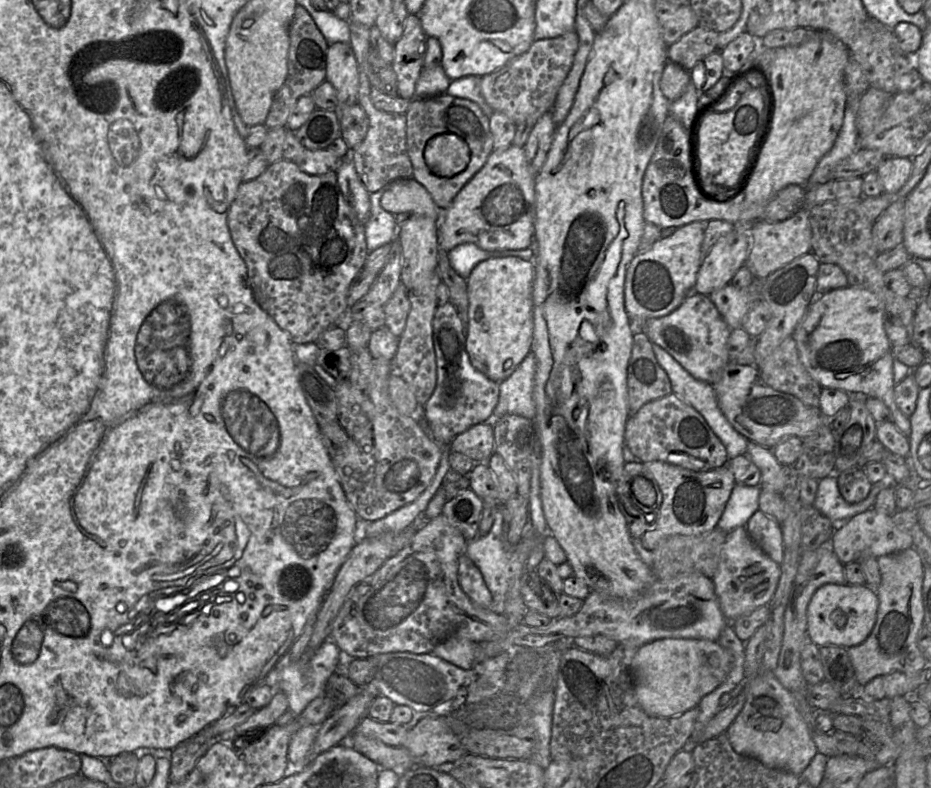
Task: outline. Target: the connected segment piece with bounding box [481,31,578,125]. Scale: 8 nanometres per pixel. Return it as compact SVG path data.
M575 31L566 32L556 38L534 40L523 54L513 58L496 71L481 77L481 93L494 110L507 115L516 125L527 122L535 125L546 112L552 111L558 90L566 79L578 49L578 36Z

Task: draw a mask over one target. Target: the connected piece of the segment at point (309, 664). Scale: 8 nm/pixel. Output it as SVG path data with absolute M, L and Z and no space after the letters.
M326 640L310 659L307 651L299 660L292 660L290 655L286 653L268 673L264 683L275 691L285 693L289 703L289 710L297 716L312 700L326 694L327 681L336 671L339 655L340 649L331 640Z

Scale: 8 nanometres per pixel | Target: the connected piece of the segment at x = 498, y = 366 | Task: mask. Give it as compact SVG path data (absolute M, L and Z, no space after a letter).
M516 256L491 257L478 263L467 278L469 321L466 350L471 364L498 383L508 378L532 349L534 274L535 268L531 261Z

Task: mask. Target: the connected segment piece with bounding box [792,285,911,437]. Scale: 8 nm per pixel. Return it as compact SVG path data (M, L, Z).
M846 286L817 294L805 316L797 324L792 336L796 341L800 361L807 372L822 388L840 389L847 393L862 393L881 400L890 410L892 422L908 437L911 434L909 417L904 415L894 401L892 345L884 329L886 309L873 292L858 286Z

